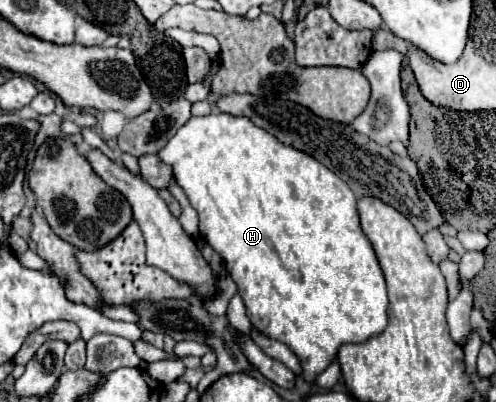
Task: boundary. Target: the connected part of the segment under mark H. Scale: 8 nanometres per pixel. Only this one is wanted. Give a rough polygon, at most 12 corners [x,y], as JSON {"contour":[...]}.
{"contour":[[248,116],[172,166],[254,328],[314,378],[386,328],[356,198]]}

